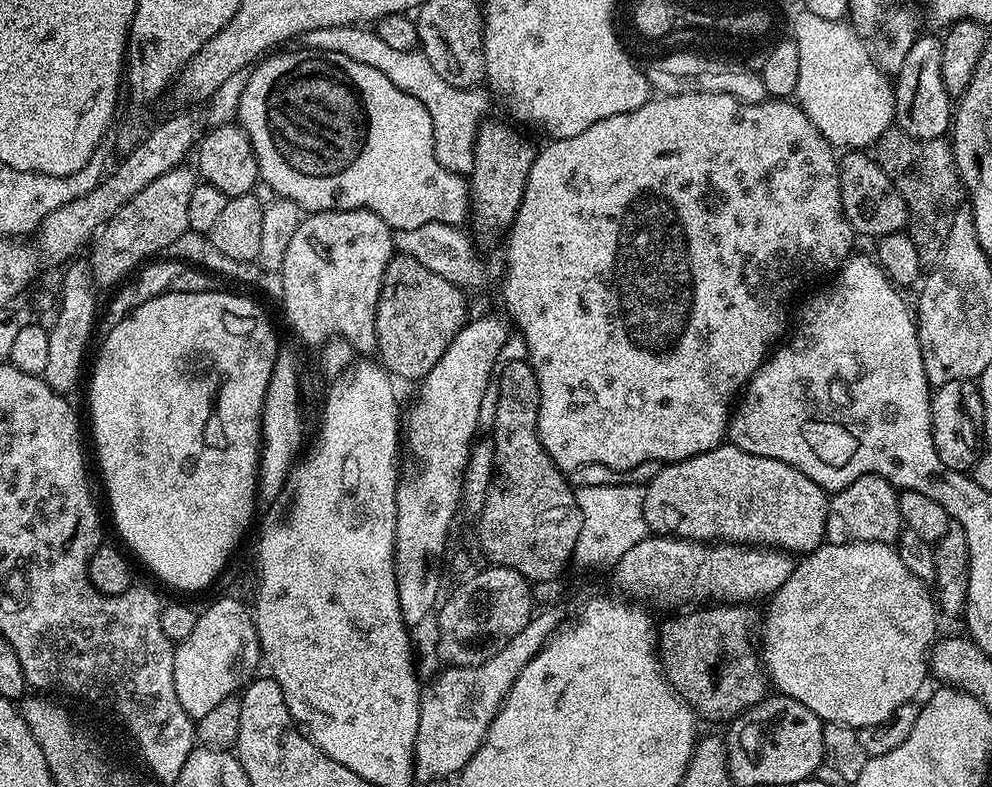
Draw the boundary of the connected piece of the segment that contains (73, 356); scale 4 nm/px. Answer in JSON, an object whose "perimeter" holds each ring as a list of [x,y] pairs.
{"perimeter":[[[76,258],[67,265],[68,268],[64,272],[64,289],[61,290],[60,296],[58,292],[58,308],[60,304],[60,313],[56,316],[56,321],[50,324],[48,328],[48,337],[50,338],[50,347],[48,347],[48,355],[46,361],[46,370],[42,373],[46,383],[52,387],[55,392],[61,394],[72,394],[76,388],[76,383],[80,380],[80,367],[84,364],[84,355],[88,352],[88,339],[91,338],[92,332],[94,336],[94,325],[98,320],[98,312],[96,316],[96,291],[97,285],[94,283],[94,268],[91,263],[88,264],[81,258]]]}

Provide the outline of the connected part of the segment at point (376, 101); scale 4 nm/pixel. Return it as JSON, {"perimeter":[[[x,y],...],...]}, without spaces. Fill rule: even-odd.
{"perimeter":[[[297,46],[293,52],[288,50],[276,50],[265,55],[248,72],[246,90],[242,90],[242,98],[238,102],[236,120],[244,133],[250,138],[254,146],[254,154],[258,158],[258,170],[260,180],[276,191],[277,197],[292,200],[305,213],[332,212],[338,210],[354,210],[355,208],[369,208],[374,214],[378,214],[393,230],[414,230],[414,226],[426,226],[430,222],[442,222],[443,224],[463,225],[470,216],[470,193],[468,180],[442,167],[434,154],[434,126],[430,122],[430,114],[426,114],[426,106],[418,102],[410,94],[398,90],[386,74],[378,74],[374,66],[362,66],[362,62],[354,62],[354,58],[346,58],[346,54],[338,54],[333,57],[315,52],[313,48]]]}

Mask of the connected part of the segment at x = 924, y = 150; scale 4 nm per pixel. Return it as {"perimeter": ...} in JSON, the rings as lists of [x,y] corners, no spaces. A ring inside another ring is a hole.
{"perimeter":[[[895,126],[887,128],[876,139],[874,159],[890,178],[890,182],[902,194],[908,207],[908,237],[918,249],[921,265],[931,266],[942,254],[950,226],[954,226],[954,214],[962,208],[962,185],[956,172],[956,159],[947,139],[919,140],[910,138]]]}

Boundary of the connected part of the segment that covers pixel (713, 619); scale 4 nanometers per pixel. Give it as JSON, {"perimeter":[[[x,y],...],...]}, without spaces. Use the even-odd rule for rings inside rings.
{"perimeter":[[[721,603],[719,606],[696,606],[693,612],[672,616],[658,628],[658,655],[664,675],[701,721],[731,722],[750,706],[758,706],[769,695],[770,681],[758,651],[758,633],[762,628],[762,612],[751,603]]]}

